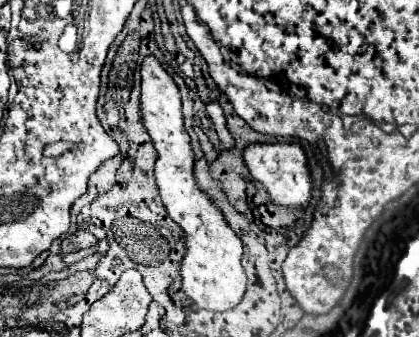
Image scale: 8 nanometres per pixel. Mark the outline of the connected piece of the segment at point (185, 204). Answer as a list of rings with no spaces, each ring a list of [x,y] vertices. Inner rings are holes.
[[[147,56],[141,64],[141,112],[143,112],[143,122],[145,128],[153,140],[153,146],[157,148],[157,164],[155,164],[155,176],[157,176],[157,186],[161,192],[161,200],[169,212],[169,216],[183,228],[187,236],[187,254],[181,262],[181,278],[183,278],[183,290],[185,294],[205,310],[213,312],[225,312],[233,306],[239,304],[239,300],[245,294],[247,286],[247,276],[241,266],[241,256],[243,256],[243,242],[241,238],[231,230],[227,220],[223,218],[223,212],[211,202],[211,198],[197,188],[197,178],[195,178],[195,158],[193,158],[193,148],[189,134],[183,126],[183,112],[181,112],[181,94],[175,84],[175,80],[167,74],[167,70],[161,66],[161,62],[155,56]]]

